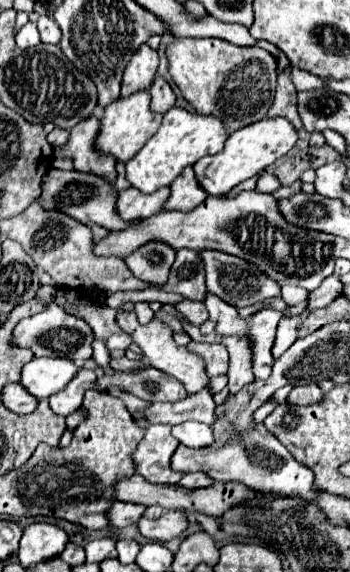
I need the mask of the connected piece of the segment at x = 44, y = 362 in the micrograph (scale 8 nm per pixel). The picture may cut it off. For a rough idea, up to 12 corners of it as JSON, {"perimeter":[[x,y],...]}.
{"perimeter":[[32,358],[20,384],[36,400],[62,390],[78,368],[68,358]]}

